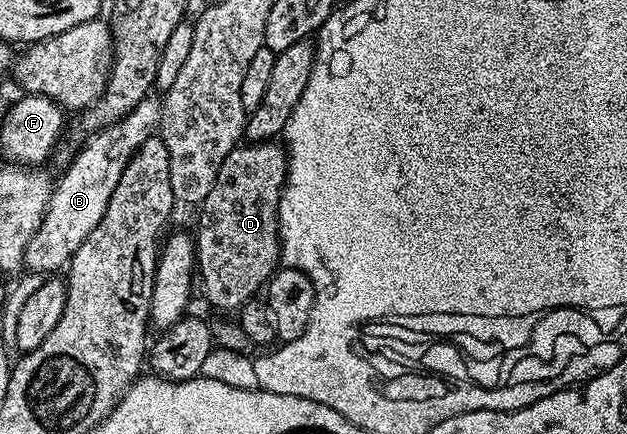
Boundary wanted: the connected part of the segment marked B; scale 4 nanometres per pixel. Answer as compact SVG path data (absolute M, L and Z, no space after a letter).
M140 101L121 121L98 128L98 133L86 143L85 149L79 150L77 158L66 167L61 181L59 177L53 186L53 194L47 211L39 223L39 231L35 231L31 243L27 243L25 248L24 268L28 272L51 275L56 271L64 270L75 255L75 251L79 251L83 239L87 239L87 235L91 235L91 231L99 227L99 219L103 219L103 211L107 211L107 203L111 203L111 195L115 192L115 186L119 183L120 177L123 176L123 167L127 167L133 153L139 151L139 147L148 139L145 133L147 129L143 127L143 111L145 107Z

